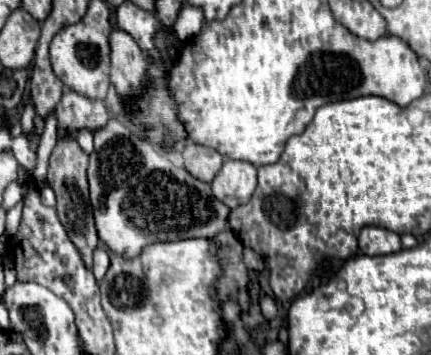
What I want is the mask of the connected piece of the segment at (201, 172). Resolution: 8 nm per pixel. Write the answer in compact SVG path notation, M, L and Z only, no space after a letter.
M187 142L183 150L183 160L185 160L185 170L189 170L193 178L201 178L203 182L211 182L223 166L223 156L217 150L193 142Z

